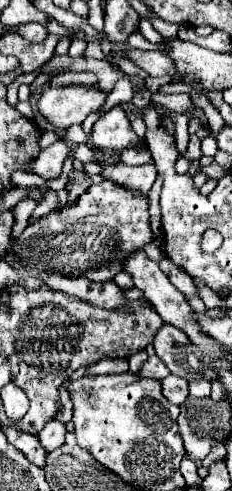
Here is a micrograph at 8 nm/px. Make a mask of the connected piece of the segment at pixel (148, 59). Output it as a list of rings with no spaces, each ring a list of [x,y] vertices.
[[[128,48],[128,52],[124,52],[124,56],[126,56],[126,60],[134,62],[140,70],[144,70],[148,76],[174,74],[172,60],[162,52],[144,52],[144,50],[136,50],[136,48]]]

